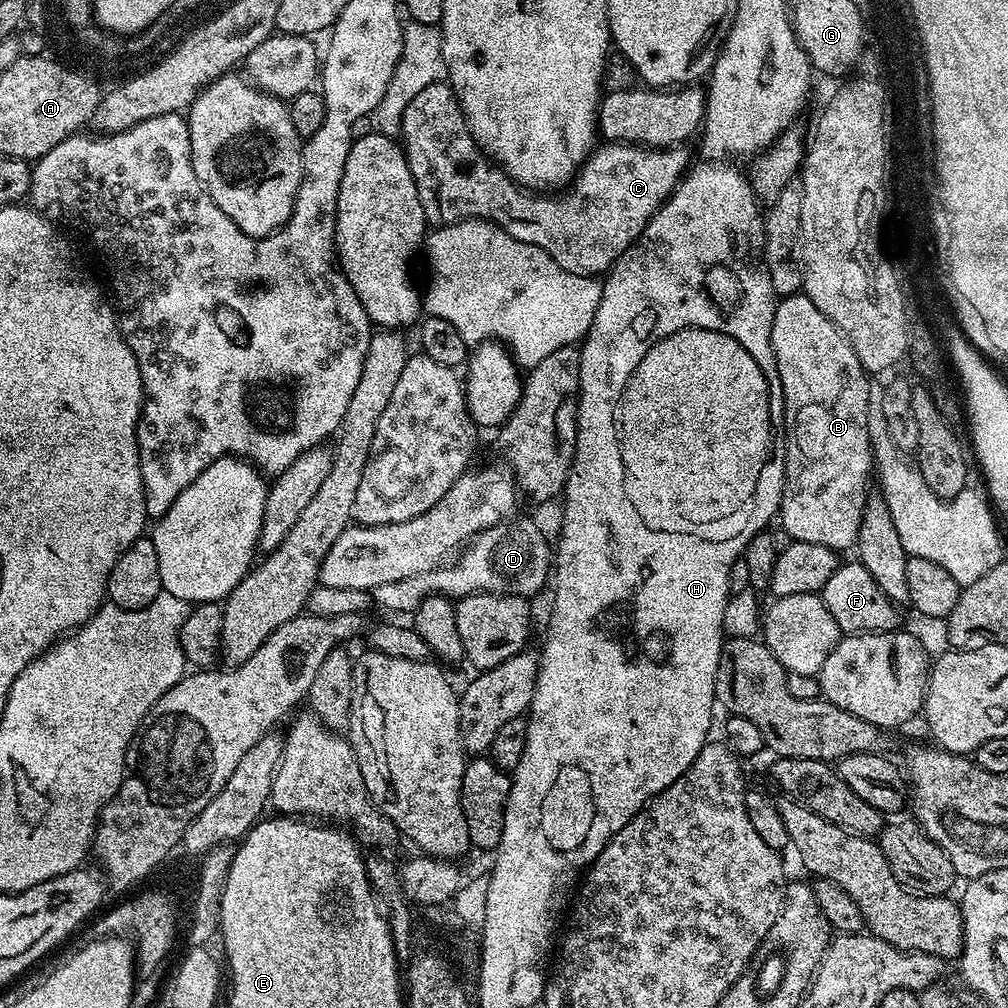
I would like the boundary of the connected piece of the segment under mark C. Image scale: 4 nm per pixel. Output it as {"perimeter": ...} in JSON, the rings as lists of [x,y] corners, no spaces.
{"perimeter":[[[444,82],[426,86],[426,90],[414,94],[414,102],[406,106],[404,116],[400,120],[399,131],[404,132],[402,147],[405,156],[408,157],[410,174],[416,183],[418,198],[424,207],[425,221],[429,225],[455,224],[461,219],[462,214],[487,218],[493,224],[504,228],[514,238],[544,248],[562,270],[593,278],[607,273],[619,256],[639,238],[652,215],[672,195],[673,188],[684,179],[690,167],[687,147],[684,146],[655,148],[638,143],[604,142],[585,160],[570,187],[564,190],[569,192],[561,191],[556,194],[561,196],[529,190],[509,178],[503,168],[488,162],[464,164],[460,168],[459,162],[456,161],[456,136],[467,137],[468,124],[464,120],[464,111],[456,101],[455,94]]]}

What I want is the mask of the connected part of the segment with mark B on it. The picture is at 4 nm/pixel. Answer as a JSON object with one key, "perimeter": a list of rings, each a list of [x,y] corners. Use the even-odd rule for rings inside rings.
{"perimeter":[[[803,294],[783,297],[777,303],[772,323],[774,358],[782,378],[784,428],[788,431],[788,449],[782,452],[786,466],[786,486],[778,524],[793,540],[818,546],[851,549],[862,526],[862,514],[870,495],[868,475],[874,472],[872,443],[868,437],[868,399],[874,395],[868,389],[869,373],[860,364],[858,354],[850,346],[834,321],[826,318],[814,302]]]}

